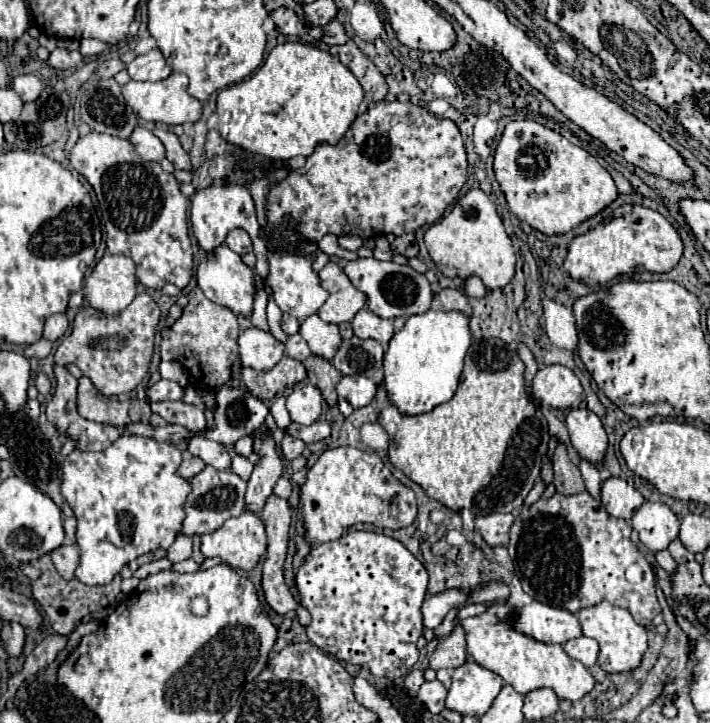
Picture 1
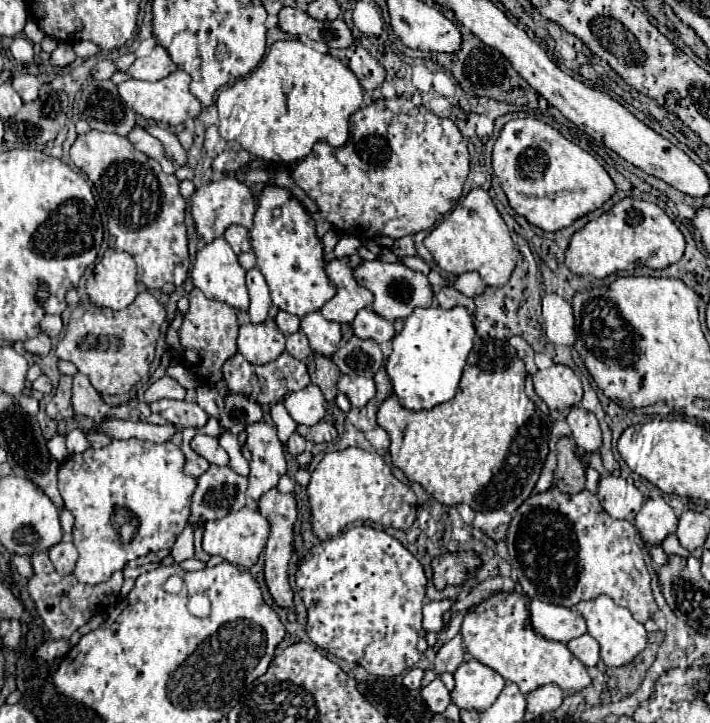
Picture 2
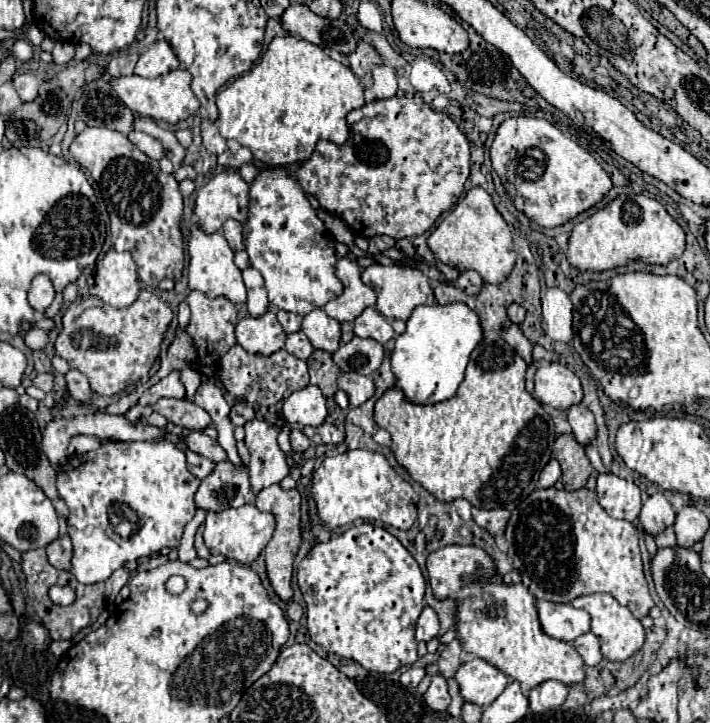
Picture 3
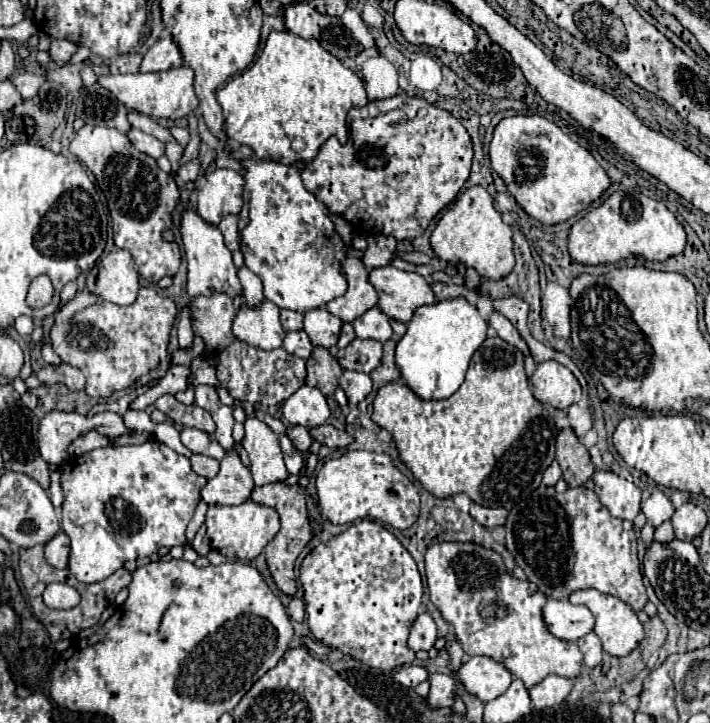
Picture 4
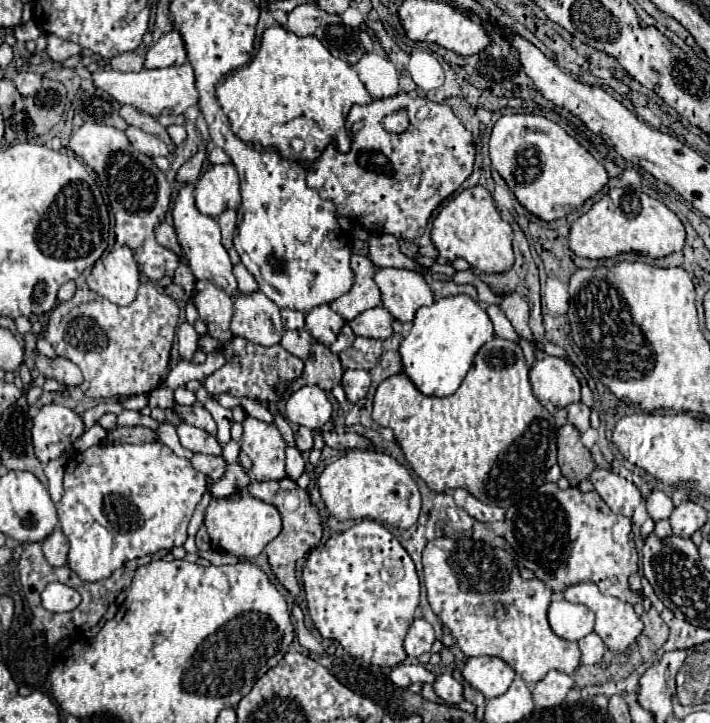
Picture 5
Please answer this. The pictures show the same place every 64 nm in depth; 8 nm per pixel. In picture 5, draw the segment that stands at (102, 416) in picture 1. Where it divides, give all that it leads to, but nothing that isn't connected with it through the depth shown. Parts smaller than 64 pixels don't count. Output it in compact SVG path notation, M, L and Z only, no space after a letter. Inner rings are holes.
M44 354L36 356L36 368L44 378L56 378L64 382L66 386L80 386L82 384L82 372L76 364L72 364L66 358L48 358Z

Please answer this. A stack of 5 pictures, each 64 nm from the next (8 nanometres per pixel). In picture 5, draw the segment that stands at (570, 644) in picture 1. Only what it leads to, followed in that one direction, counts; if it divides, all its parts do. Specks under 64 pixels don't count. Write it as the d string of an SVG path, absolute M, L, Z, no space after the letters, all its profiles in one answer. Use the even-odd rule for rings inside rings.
M590 632L588 636L580 638L578 646L582 652L582 664L598 664L606 652L606 646L596 632Z

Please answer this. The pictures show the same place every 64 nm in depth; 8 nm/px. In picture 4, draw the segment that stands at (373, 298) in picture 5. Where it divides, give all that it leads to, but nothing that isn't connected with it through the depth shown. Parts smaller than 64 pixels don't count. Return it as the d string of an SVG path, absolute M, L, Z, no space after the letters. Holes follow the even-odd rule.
M350 256L344 262L344 272L348 276L348 292L336 300L332 300L326 308L342 322L352 322L362 316L366 310L378 304L378 292L368 280L368 270L360 258Z

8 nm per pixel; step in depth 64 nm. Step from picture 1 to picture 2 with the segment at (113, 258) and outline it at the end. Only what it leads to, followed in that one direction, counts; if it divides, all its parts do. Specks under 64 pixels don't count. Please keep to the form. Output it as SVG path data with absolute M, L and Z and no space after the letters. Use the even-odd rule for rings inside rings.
M108 252L94 266L86 282L86 292L96 306L122 310L130 306L138 294L136 262L126 252Z

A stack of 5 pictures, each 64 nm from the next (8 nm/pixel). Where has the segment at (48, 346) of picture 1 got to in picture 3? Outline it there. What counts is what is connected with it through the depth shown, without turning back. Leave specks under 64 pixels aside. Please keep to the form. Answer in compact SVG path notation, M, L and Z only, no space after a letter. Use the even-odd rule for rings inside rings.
M32 328L26 336L24 336L24 340L26 340L26 344L30 346L30 348L44 348L46 346L46 332L44 330L38 330L38 328Z

